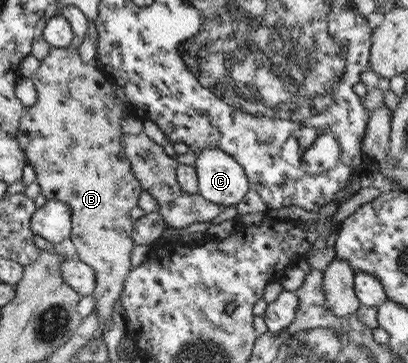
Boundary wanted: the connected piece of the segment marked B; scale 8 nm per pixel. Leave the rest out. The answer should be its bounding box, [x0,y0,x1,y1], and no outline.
[17,45,142,340]

